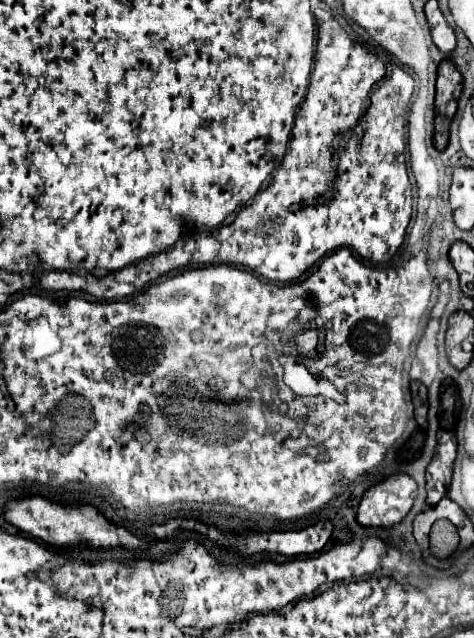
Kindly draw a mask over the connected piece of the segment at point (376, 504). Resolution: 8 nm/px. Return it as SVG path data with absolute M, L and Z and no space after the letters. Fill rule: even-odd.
M395 474L385 482L369 488L359 504L357 520L363 526L391 528L399 524L417 498L417 484L411 476Z

